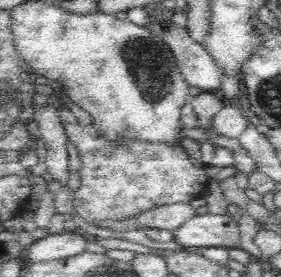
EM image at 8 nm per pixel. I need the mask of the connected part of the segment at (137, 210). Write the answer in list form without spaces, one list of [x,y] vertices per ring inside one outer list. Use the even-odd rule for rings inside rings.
[[[61,108],[58,113],[68,141],[77,147],[79,157],[81,157],[81,169],[78,171],[81,177],[81,187],[74,197],[74,209],[89,225],[99,227],[99,224],[105,220],[121,222],[157,206],[189,203],[190,200],[206,193],[209,182],[205,166],[193,164],[189,154],[178,142],[173,144],[165,141],[145,141],[137,137],[109,139],[107,134],[97,129],[96,124],[91,123],[86,126],[80,124],[69,109]]]

